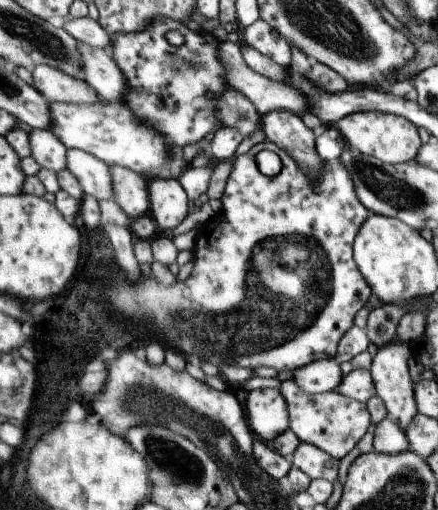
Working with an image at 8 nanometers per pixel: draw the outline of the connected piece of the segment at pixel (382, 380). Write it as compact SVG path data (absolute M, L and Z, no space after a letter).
M394 340L377 348L377 353L373 355L368 370L376 390L376 396L384 404L386 416L403 431L415 417L416 405L413 403L414 383L411 383L411 379L407 375L407 357L409 357L407 344Z

